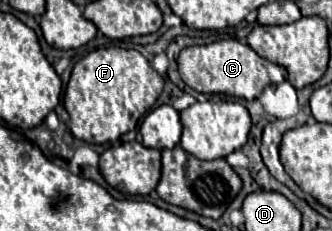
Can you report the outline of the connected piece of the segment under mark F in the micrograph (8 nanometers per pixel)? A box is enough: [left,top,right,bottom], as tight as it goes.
[64,49,162,145]

